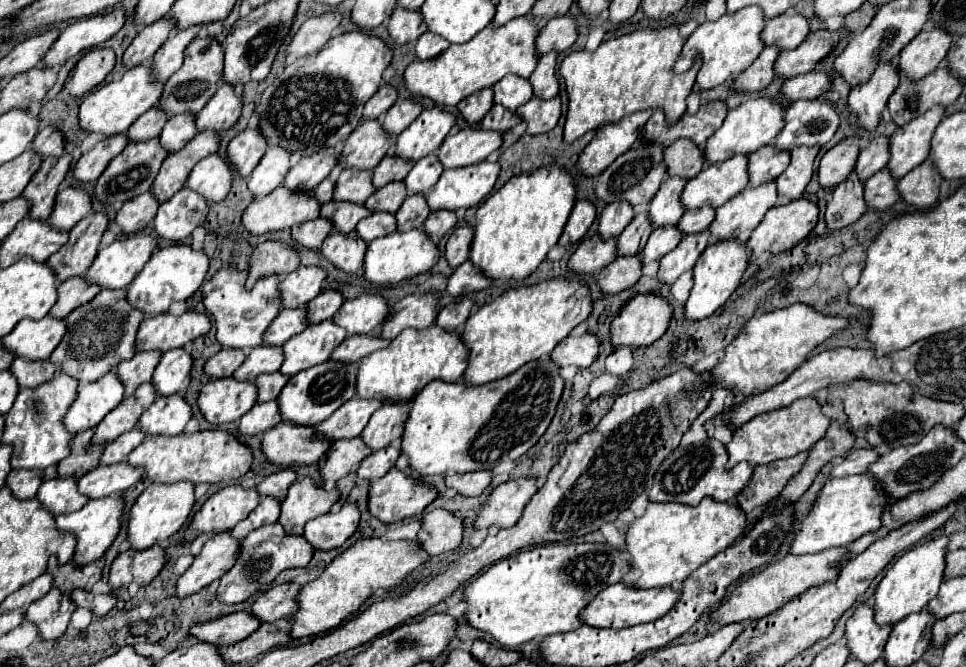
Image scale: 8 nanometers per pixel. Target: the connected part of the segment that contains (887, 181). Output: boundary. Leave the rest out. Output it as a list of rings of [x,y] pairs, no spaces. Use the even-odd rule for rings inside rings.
[[[888,168],[870,176],[866,180],[866,204],[876,210],[884,210],[884,208],[892,206],[900,198],[900,194],[896,190],[896,182],[898,180],[890,174]]]

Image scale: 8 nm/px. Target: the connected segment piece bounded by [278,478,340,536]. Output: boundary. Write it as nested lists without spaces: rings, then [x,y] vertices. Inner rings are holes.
[[[312,478],[296,480],[282,502],[280,524],[288,534],[302,534],[308,520],[326,514],[340,500],[338,488],[320,488]]]

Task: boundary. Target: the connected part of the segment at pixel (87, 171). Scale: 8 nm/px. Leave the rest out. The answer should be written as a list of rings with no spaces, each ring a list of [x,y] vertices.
[[[114,134],[114,138],[102,138],[76,162],[74,178],[80,182],[96,182],[110,164],[110,160],[118,156],[128,146],[128,142],[130,140],[126,138],[126,134]]]

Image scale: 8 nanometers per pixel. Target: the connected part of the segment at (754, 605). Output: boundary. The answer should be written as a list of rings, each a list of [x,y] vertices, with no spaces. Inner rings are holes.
[[[830,548],[830,550],[822,550],[818,554],[786,556],[778,562],[774,562],[772,566],[752,574],[748,580],[742,580],[734,588],[734,592],[730,594],[730,598],[726,602],[722,602],[714,612],[710,612],[708,630],[714,628],[716,624],[726,626],[726,624],[734,624],[734,622],[748,622],[748,620],[754,620],[754,618],[768,616],[774,610],[778,610],[780,606],[784,606],[788,600],[806,592],[808,588],[820,586],[824,582],[832,582],[840,572],[840,568],[834,568],[832,564],[836,560],[840,560],[844,556],[844,552],[846,552],[846,548]]]

